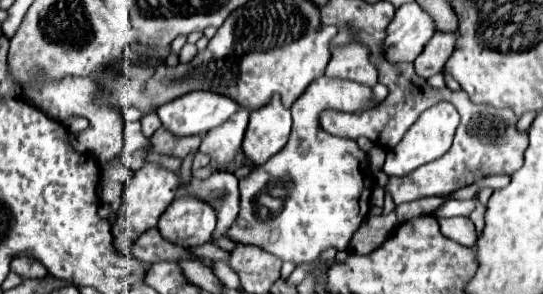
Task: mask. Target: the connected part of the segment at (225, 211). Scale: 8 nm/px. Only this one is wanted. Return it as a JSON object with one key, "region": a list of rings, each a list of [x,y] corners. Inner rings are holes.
{"region":[[[216,171],[204,181],[192,177],[186,193],[196,195],[214,205],[214,209],[218,209],[218,225],[214,237],[224,235],[238,217],[238,179],[230,171]]]}

